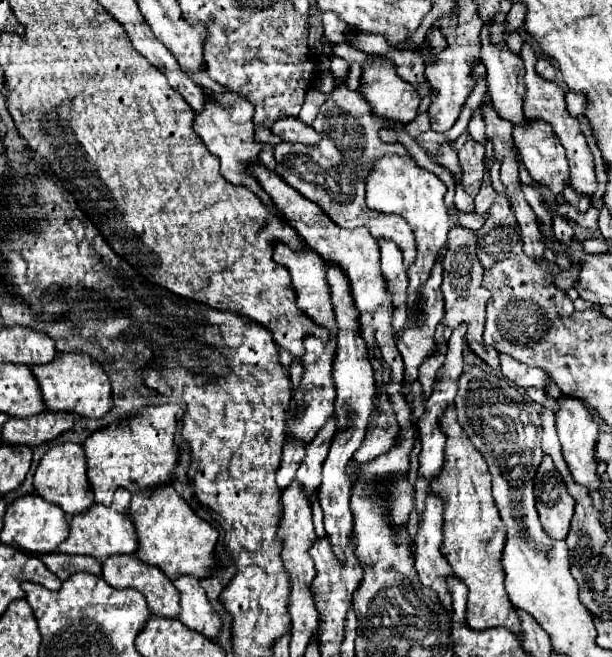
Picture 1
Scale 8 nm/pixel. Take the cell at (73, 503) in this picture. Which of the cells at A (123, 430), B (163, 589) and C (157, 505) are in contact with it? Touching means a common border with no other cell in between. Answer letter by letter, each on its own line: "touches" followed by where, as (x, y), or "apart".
A: touches (86, 474)
B: apart
C: apart

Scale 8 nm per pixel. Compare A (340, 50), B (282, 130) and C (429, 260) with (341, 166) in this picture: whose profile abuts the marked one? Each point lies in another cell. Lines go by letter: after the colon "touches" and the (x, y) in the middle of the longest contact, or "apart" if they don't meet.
A: touches (342, 58)
B: touches (311, 144)
C: touches (389, 213)

